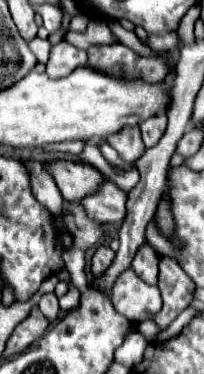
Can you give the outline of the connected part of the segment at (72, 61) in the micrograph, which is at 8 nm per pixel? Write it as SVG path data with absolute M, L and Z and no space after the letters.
M62 40L52 48L50 60L46 64L46 74L50 78L64 78L78 66L84 66L86 62L88 62L88 54L84 50L78 50Z

